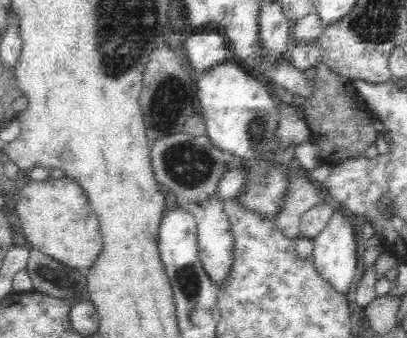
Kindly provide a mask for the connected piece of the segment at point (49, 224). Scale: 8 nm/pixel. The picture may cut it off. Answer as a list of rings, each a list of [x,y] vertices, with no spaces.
[[[60,177],[46,181],[28,181],[28,185],[20,191],[16,215],[22,223],[30,249],[38,249],[58,263],[84,273],[96,263],[104,245],[100,223],[94,209],[90,207],[86,193],[74,179]]]

